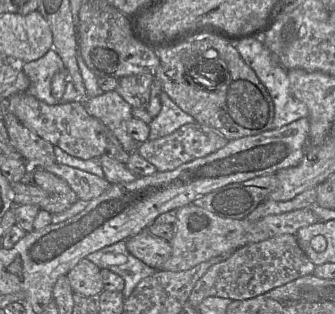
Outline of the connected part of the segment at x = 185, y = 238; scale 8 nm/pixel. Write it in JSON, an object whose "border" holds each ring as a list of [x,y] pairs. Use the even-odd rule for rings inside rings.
{"border":[[[189,204],[177,210],[172,248],[169,259],[160,270],[180,272],[189,270],[211,258],[231,254],[237,248],[257,243],[282,234],[296,234],[300,228],[317,223],[319,218],[310,208],[268,215],[256,221],[220,217],[209,210]]]}

